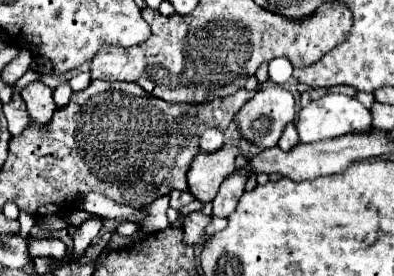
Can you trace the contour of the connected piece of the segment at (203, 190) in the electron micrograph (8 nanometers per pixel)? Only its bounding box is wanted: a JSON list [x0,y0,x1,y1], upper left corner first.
[188,145,238,203]

